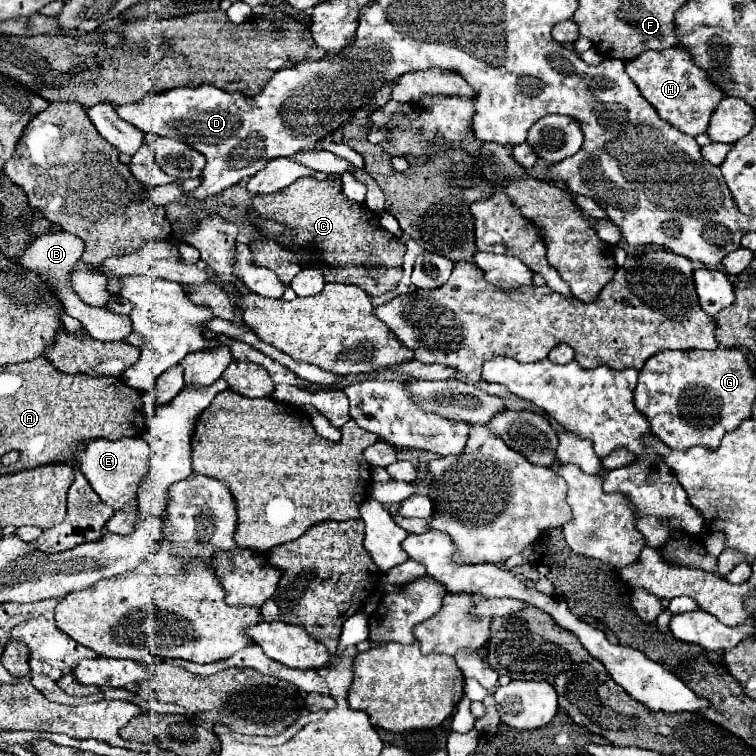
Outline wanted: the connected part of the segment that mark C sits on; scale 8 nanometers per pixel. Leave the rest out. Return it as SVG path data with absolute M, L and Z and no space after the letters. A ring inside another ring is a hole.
M300 177L276 193L254 195L248 219L266 239L280 243L284 249L294 253L302 269L320 269L326 283L358 285L374 297L392 291L402 277L402 257L406 247L380 225L380 217L376 217L376 213L344 195L340 177ZM258 219L278 221L292 233L274 235L262 229Z

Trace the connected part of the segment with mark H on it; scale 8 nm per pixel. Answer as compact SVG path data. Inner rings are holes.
M680 47L664 51L644 51L636 59L626 61L626 73L638 85L644 99L654 105L660 119L692 137L706 131L714 107L724 97L724 93L716 85L708 83L706 73L692 63L690 53Z

